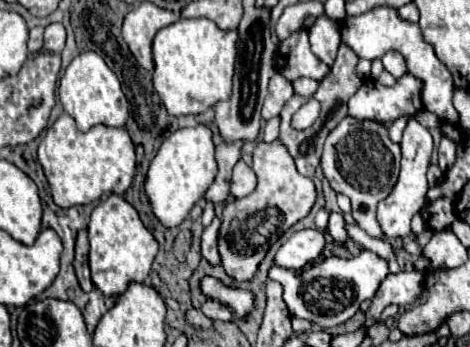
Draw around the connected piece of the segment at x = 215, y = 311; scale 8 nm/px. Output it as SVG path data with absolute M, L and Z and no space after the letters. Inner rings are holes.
M207 300L207 302L201 306L201 312L203 312L205 316L209 316L211 320L223 320L223 322L233 320L231 310L229 310L225 304L219 304L217 300Z

